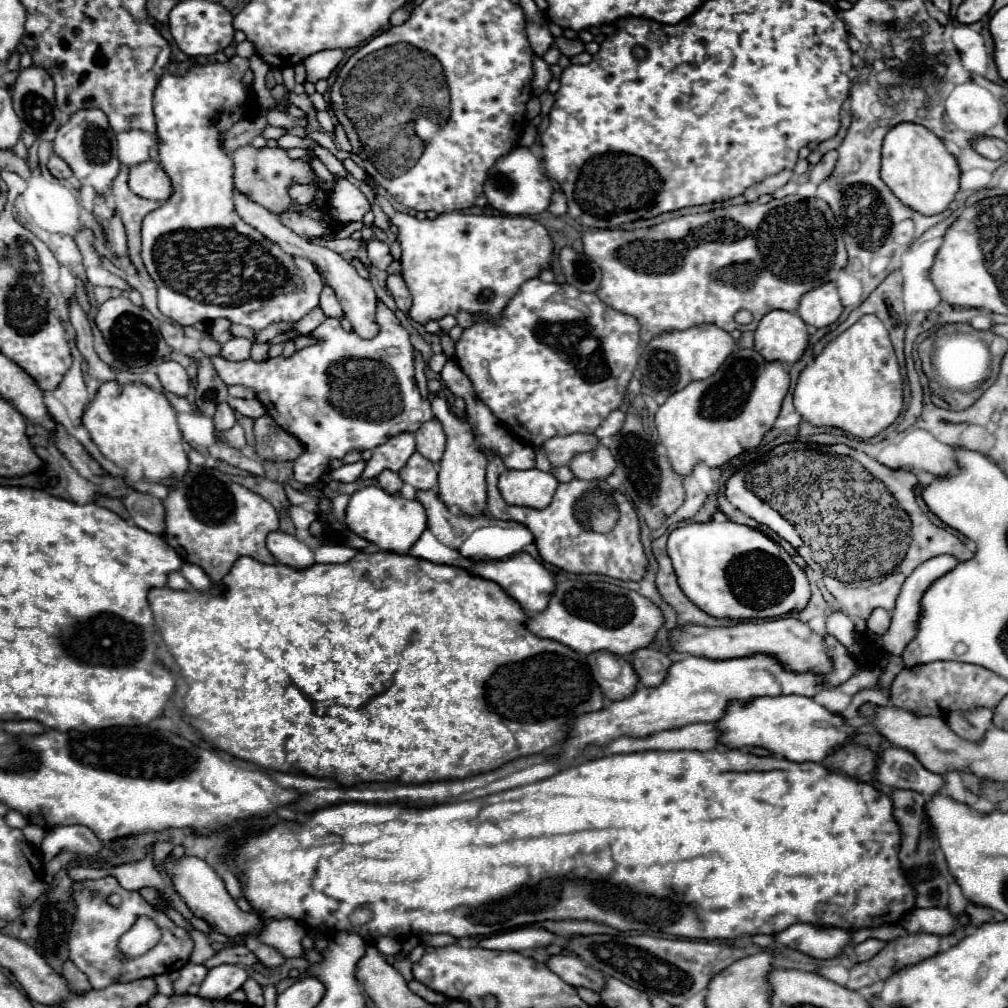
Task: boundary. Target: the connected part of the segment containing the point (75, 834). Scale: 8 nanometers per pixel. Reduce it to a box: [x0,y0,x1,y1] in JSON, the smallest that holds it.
[40,825,102,863]

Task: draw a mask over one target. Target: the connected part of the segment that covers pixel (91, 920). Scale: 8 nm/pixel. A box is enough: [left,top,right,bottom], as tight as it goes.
[68,877,194,989]

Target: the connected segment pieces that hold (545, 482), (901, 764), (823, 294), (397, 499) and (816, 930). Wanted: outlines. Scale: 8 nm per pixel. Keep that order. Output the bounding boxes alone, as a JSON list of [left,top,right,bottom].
[[498,469,558,509],[874,747,944,797],[796,281,842,327],[346,485,426,553],[774,925,850,957]]

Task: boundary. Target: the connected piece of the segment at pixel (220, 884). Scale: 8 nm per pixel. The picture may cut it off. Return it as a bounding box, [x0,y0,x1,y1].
[160,855,262,937]

